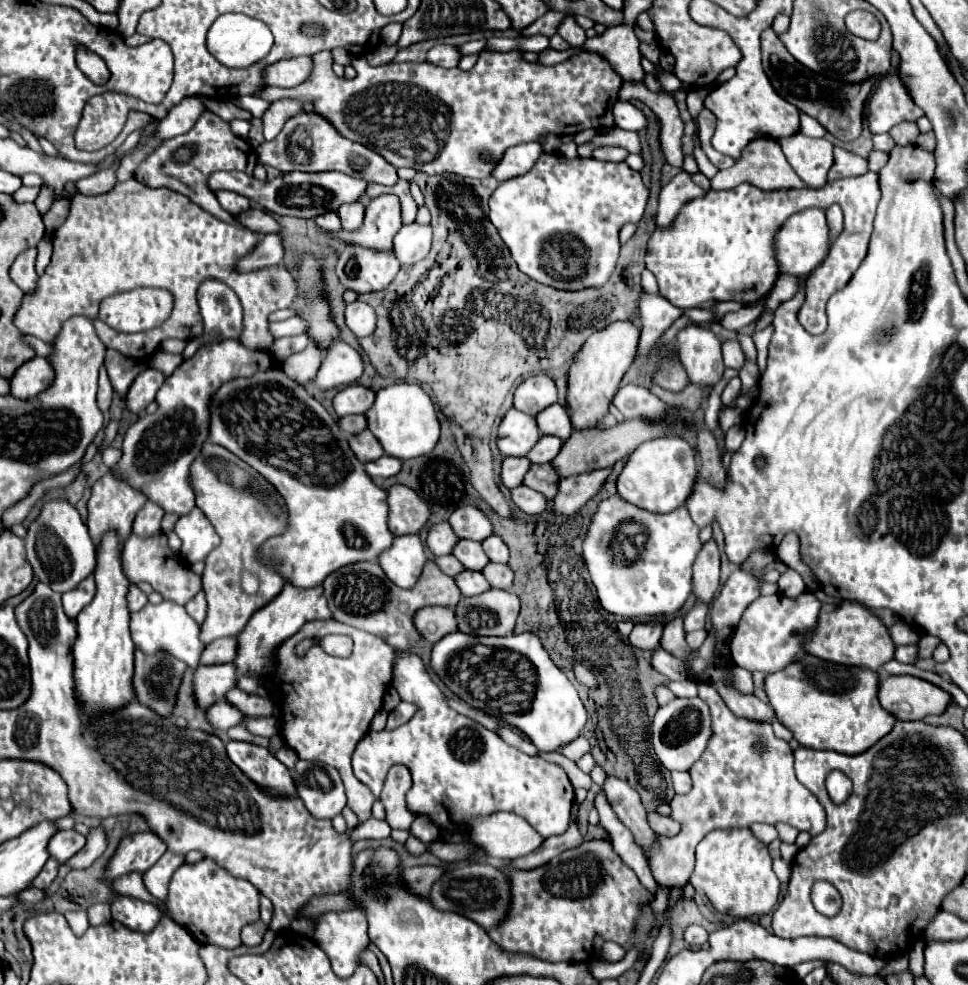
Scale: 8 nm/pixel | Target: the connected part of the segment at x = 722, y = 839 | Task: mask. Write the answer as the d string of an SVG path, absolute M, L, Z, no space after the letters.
M713 829L697 845L697 863L687 881L697 891L703 891L711 905L725 915L745 919L771 913L777 905L781 885L771 867L767 845L763 845L751 829Z

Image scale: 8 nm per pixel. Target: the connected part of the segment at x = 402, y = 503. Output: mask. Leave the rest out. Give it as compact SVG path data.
M393 485L389 489L389 529L393 535L411 535L427 523L431 511L427 503L409 487Z

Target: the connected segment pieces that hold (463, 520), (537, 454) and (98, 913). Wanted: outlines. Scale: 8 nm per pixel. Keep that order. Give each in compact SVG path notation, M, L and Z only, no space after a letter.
M471 505L455 509L449 517L449 523L461 539L483 541L489 535L493 535L493 525L487 519L487 515L481 509L471 507Z
M543 435L541 441L527 453L527 459L531 463L551 463L557 457L557 453L561 451L561 445L563 445L563 441L559 437Z
M107 903L91 905L87 909L87 915L89 915L89 925L91 927L97 927L97 925L103 925L103 923L111 921L111 913L109 913L109 905Z

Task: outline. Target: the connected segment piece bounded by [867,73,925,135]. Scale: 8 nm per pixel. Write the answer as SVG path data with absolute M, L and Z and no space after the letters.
M899 73L885 75L877 81L871 97L869 97L869 131L887 133L891 127L903 121L917 121L925 113L919 111L915 101L909 97L907 87L903 85Z

